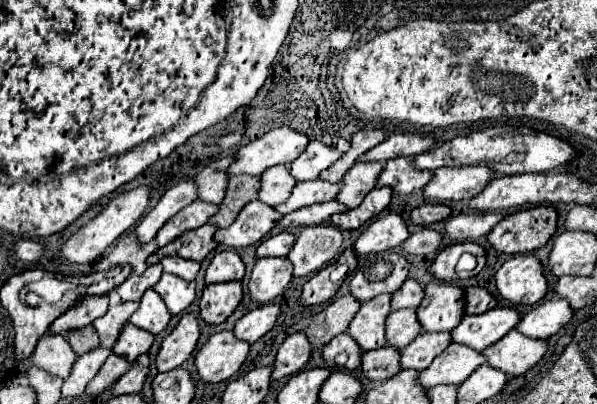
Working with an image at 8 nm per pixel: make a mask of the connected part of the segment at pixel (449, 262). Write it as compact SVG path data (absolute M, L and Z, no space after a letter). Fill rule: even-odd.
M454 243L454 245L444 247L444 249L436 255L436 259L434 259L430 271L432 271L432 275L434 275L438 281L450 283L450 281L468 279L468 277L480 273L484 265L486 265L486 255L484 255L484 249L482 249L478 243ZM466 251L476 255L478 267L476 267L472 273L456 273L456 269L454 269L454 267L456 267L456 261L458 261L460 255L466 253Z

